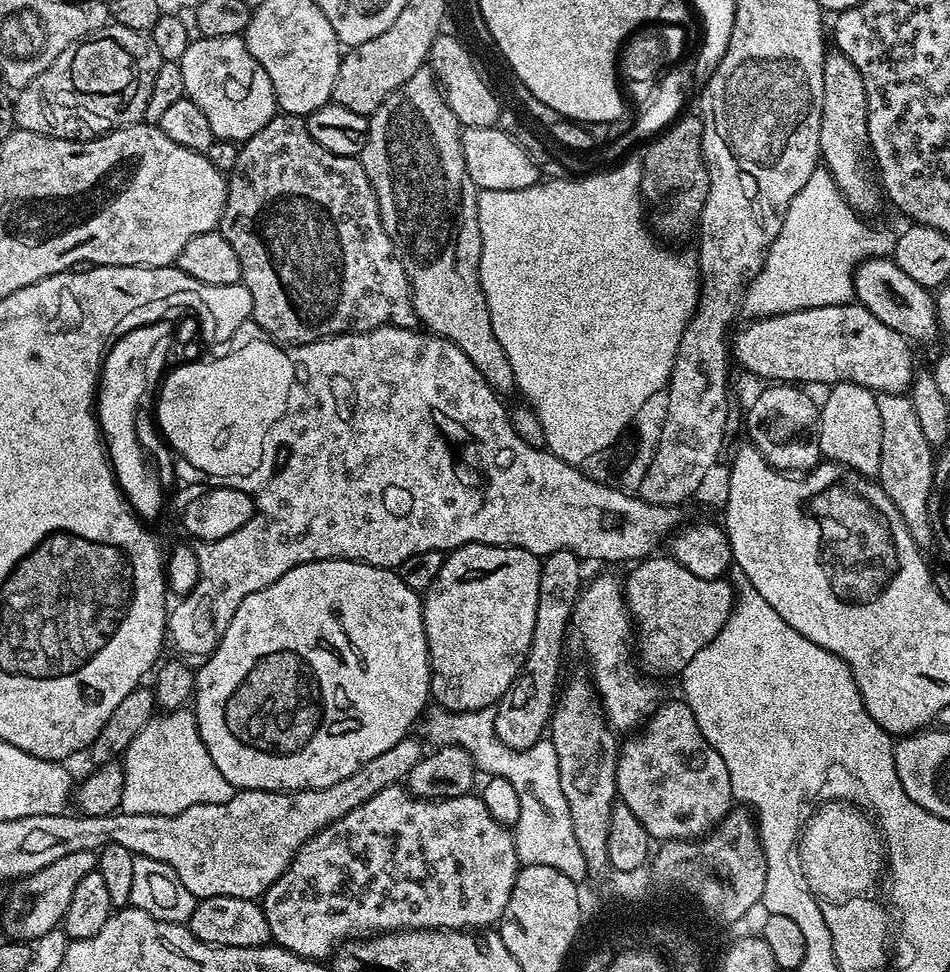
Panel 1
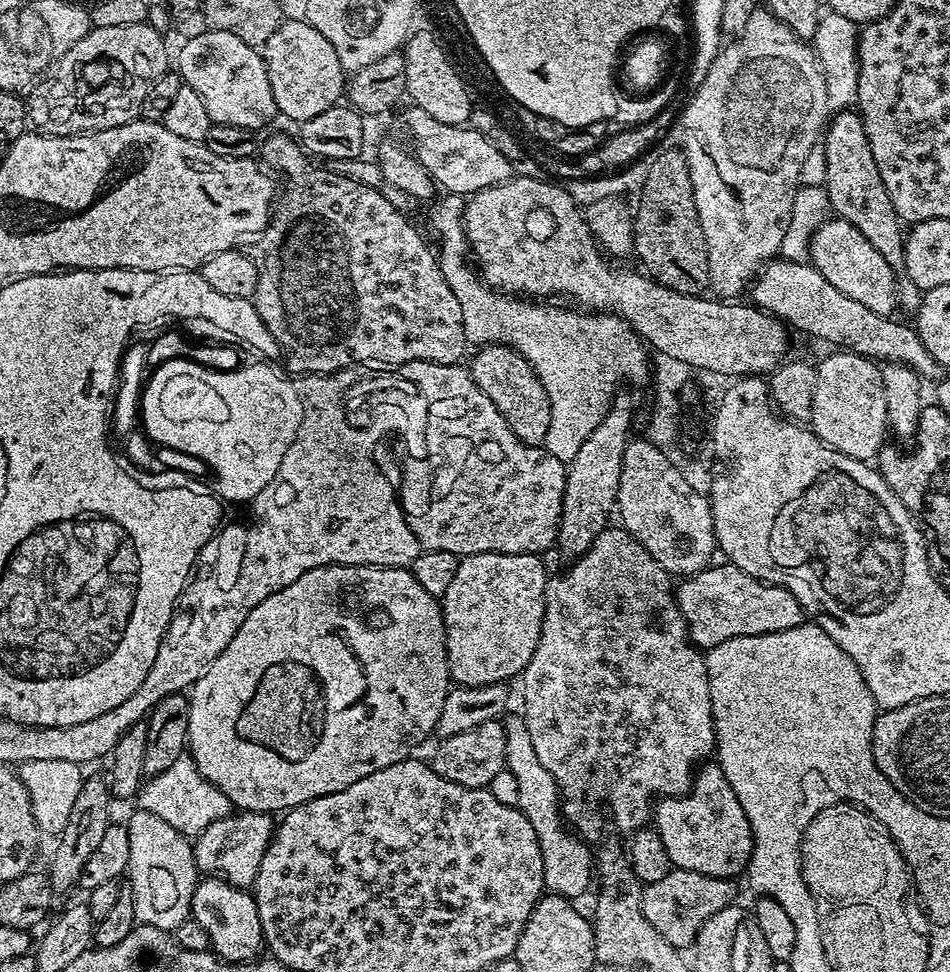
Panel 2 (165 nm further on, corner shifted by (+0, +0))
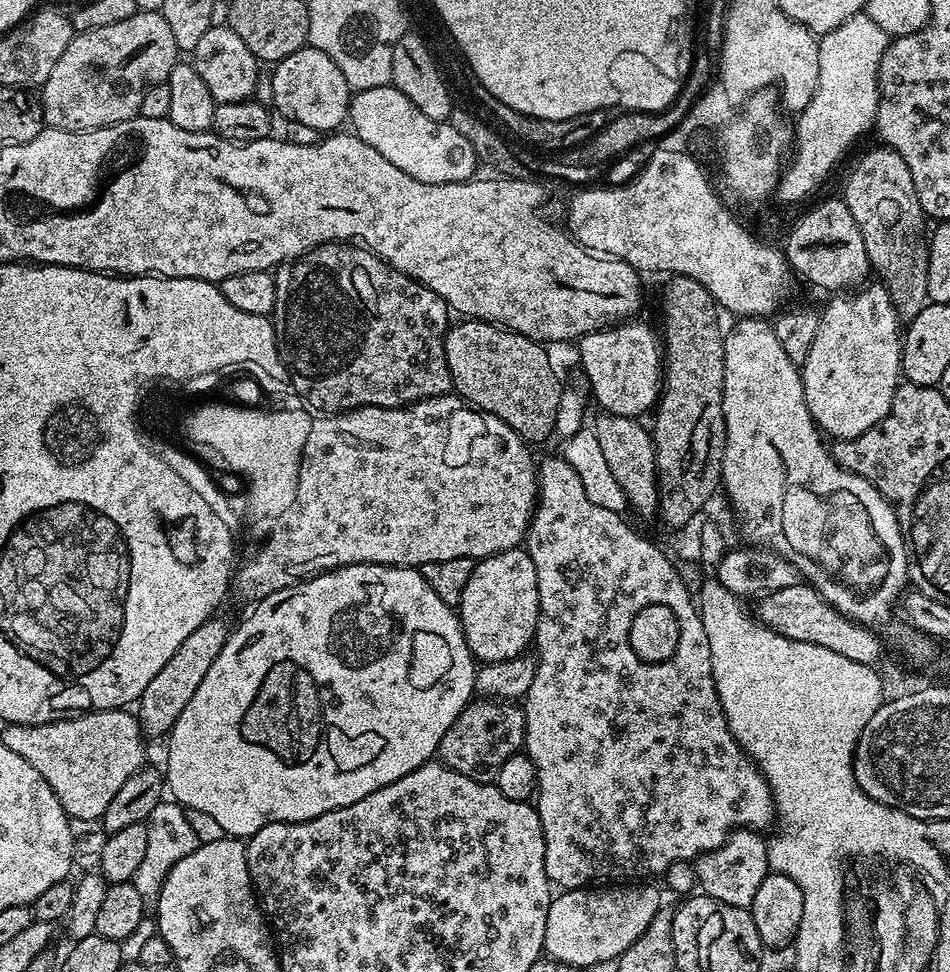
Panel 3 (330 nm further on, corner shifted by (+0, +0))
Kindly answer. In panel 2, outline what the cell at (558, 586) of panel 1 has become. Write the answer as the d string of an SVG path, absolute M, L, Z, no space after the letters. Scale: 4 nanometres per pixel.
M624 394L617 395L615 399L613 399L612 401L611 408L609 408L608 412L604 415L603 422L601 422L598 426L594 426L594 434L590 434L590 438L586 438L586 442L582 442L582 446L578 450L578 454L574 454L574 458L570 461L567 461L566 471L564 473L564 497L562 498L562 514L560 515L560 528L556 532L556 543L554 545L555 551L557 550L560 551L560 556L562 559L564 559L564 562L571 562L571 561L577 560L577 558L580 557L582 554L586 554L586 550L590 550L590 546L594 541L596 541L596 539L598 538L598 534L602 534L604 532L604 529L609 527L611 520L608 520L608 519L610 519L611 516L613 519L614 513L617 511L616 499L618 498L618 486L620 485L620 475L622 474L622 458L624 457L624 451L626 450L626 446L628 445L628 442L630 439L630 433L628 433L628 431L630 431L632 428L632 414L634 418L633 408L634 408L633 401L631 404L631 402L628 401L626 397L624 397Z

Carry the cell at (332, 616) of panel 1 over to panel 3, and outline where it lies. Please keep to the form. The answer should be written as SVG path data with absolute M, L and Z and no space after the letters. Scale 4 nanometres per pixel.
M347 564L345 568L333 568L331 572L322 572L319 576L311 576L308 580L304 580L292 588L278 590L274 594L270 594L265 600L259 601L253 608L256 609L237 628L235 625L234 631L228 637L226 646L222 646L222 654L218 654L218 658L214 658L210 670L206 670L206 678L202 678L198 690L194 690L194 698L190 698L186 710L182 710L178 722L166 737L166 743L168 743L166 788L171 799L185 810L210 814L210 818L214 818L214 822L218 822L218 826L222 826L225 837L250 838L258 830L262 830L262 826L306 822L310 818L330 814L330 810L342 810L342 806L354 806L354 802L366 798L366 794L374 794L374 790L382 790L382 786L390 786L390 782L398 782L398 778L418 770L418 766L422 766L426 758L435 757L439 753L440 743L446 734L446 730L450 730L450 726L454 726L458 714L462 714L462 710L470 703L476 692L475 676L478 664L468 648L464 631L460 625L459 615L451 605L442 602L442 598L438 598L438 594L434 594L434 590L430 590L430 586L426 586L426 578L422 578L422 574L417 569L395 564Z

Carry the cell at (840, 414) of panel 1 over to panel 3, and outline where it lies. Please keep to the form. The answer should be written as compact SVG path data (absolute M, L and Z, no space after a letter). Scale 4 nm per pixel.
M879 282L872 283L851 294L836 294L829 299L832 301L829 302L828 309L820 312L818 334L814 334L810 354L806 354L800 373L804 383L804 401L812 421L821 433L829 432L836 440L858 438L858 434L866 434L870 426L882 422L882 418L886 418L892 409L892 399L902 380L902 321L896 313L888 289Z

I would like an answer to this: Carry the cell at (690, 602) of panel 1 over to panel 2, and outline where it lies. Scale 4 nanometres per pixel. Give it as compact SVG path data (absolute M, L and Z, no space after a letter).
M727 562L713 563L681 579L675 594L678 616L688 628L688 639L701 650L730 642L730 638L790 630L806 620L798 598L790 590L767 584Z

